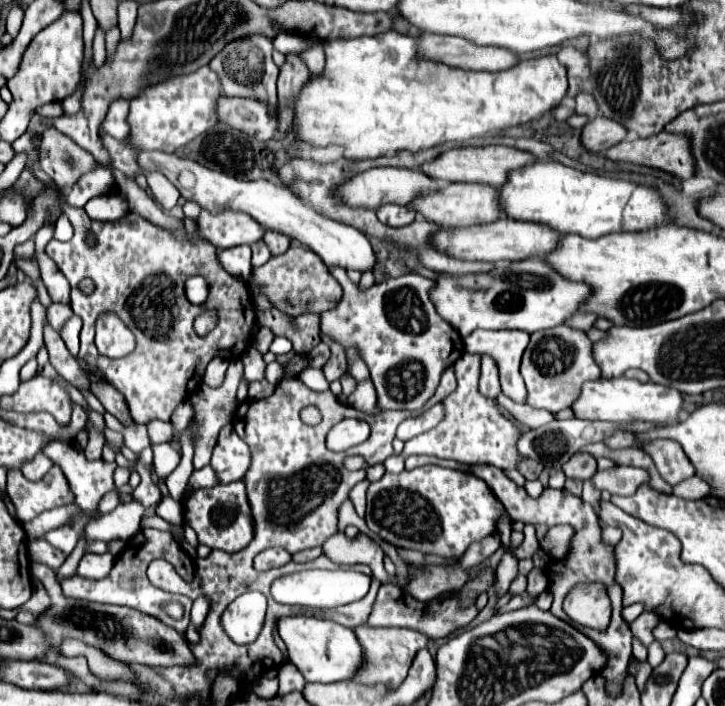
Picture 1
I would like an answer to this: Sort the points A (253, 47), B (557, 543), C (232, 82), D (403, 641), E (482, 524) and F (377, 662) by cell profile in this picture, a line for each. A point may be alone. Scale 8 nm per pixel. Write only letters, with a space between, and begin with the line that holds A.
A C
B
D F
E

